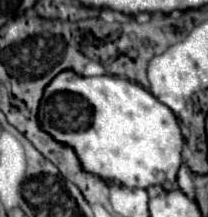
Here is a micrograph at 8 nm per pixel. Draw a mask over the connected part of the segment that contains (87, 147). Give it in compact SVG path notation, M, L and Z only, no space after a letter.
M74 71L58 73L46 87L38 107L38 123L42 131L46 131L54 141L72 147L78 155L82 167L92 175L102 179L114 179L114 183L122 183L126 187L150 187L162 185L164 179L174 181L178 167L182 163L182 131L176 115L160 103L150 91L142 85L132 83L128 79L120 79L116 75L100 75L100 77L82 77Z

